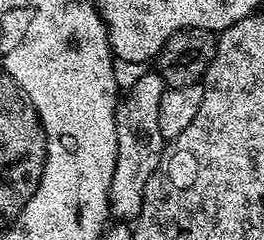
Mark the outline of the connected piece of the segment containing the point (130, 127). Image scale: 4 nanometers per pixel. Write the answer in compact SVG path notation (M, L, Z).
M149 73L137 85L125 91L115 108L117 165L113 165L113 181L109 185L107 206L116 220L133 221L139 216L145 185L149 185L149 177L153 177L159 159L163 156L165 140L157 126L157 108L161 105L164 90L163 78L158 73Z

